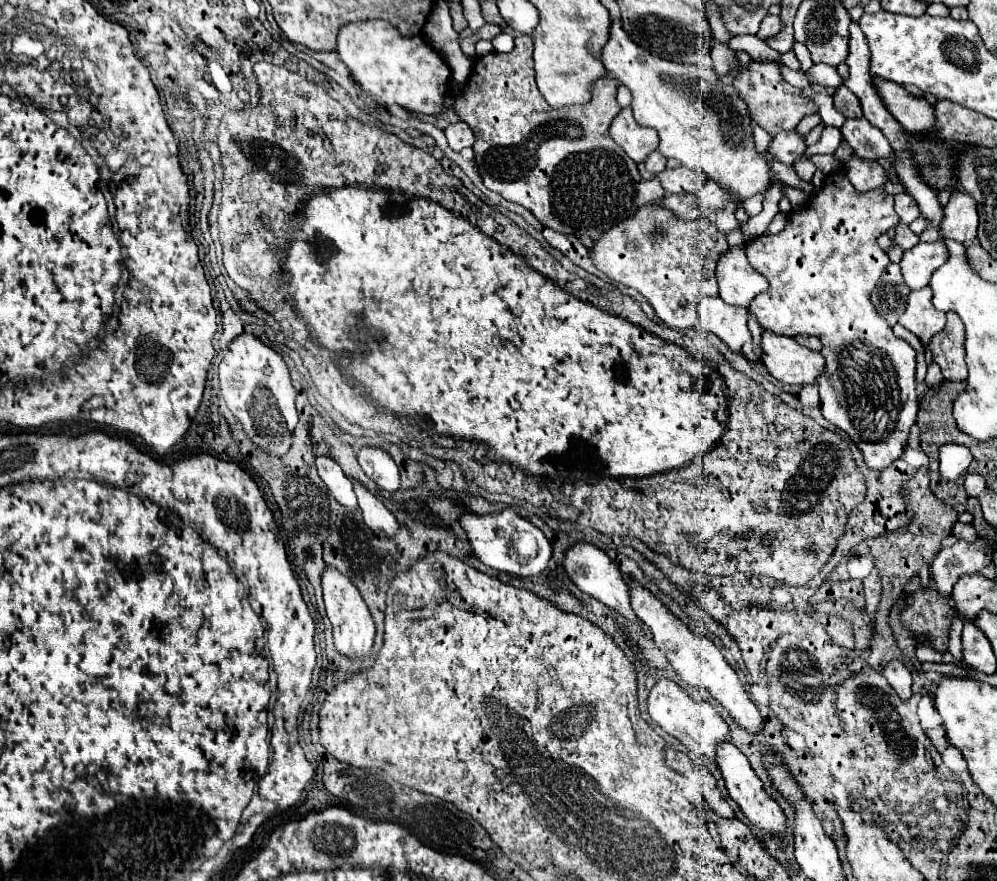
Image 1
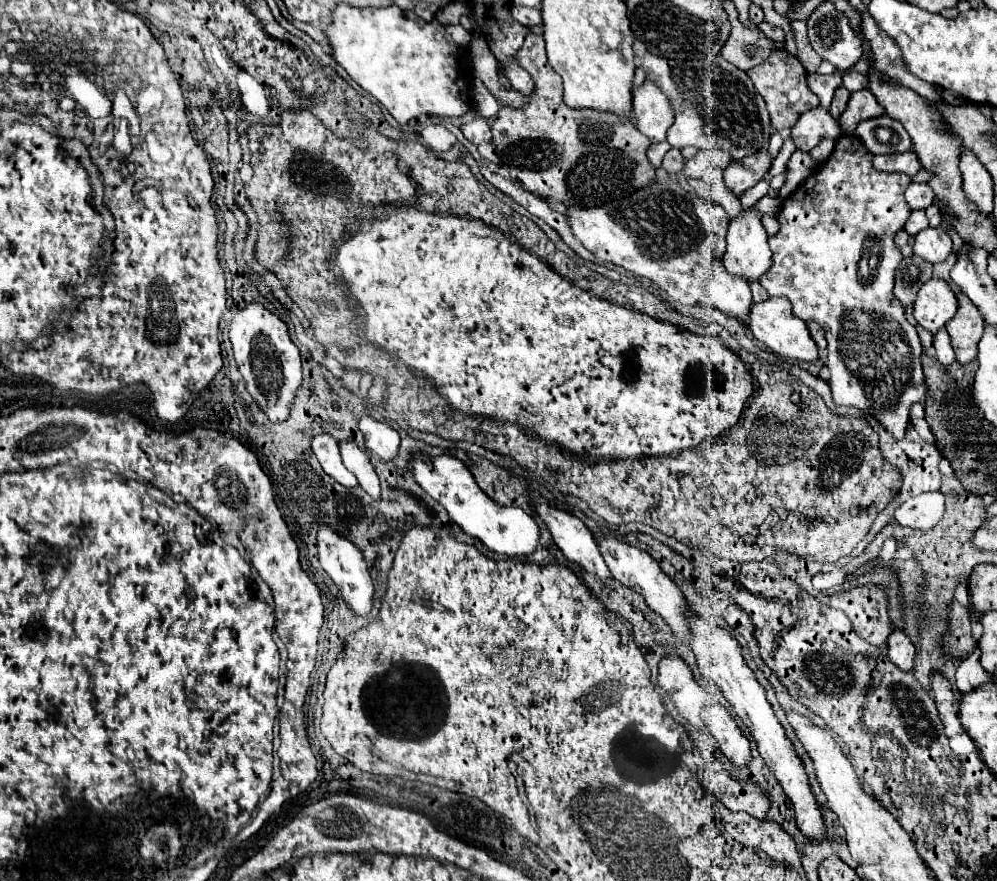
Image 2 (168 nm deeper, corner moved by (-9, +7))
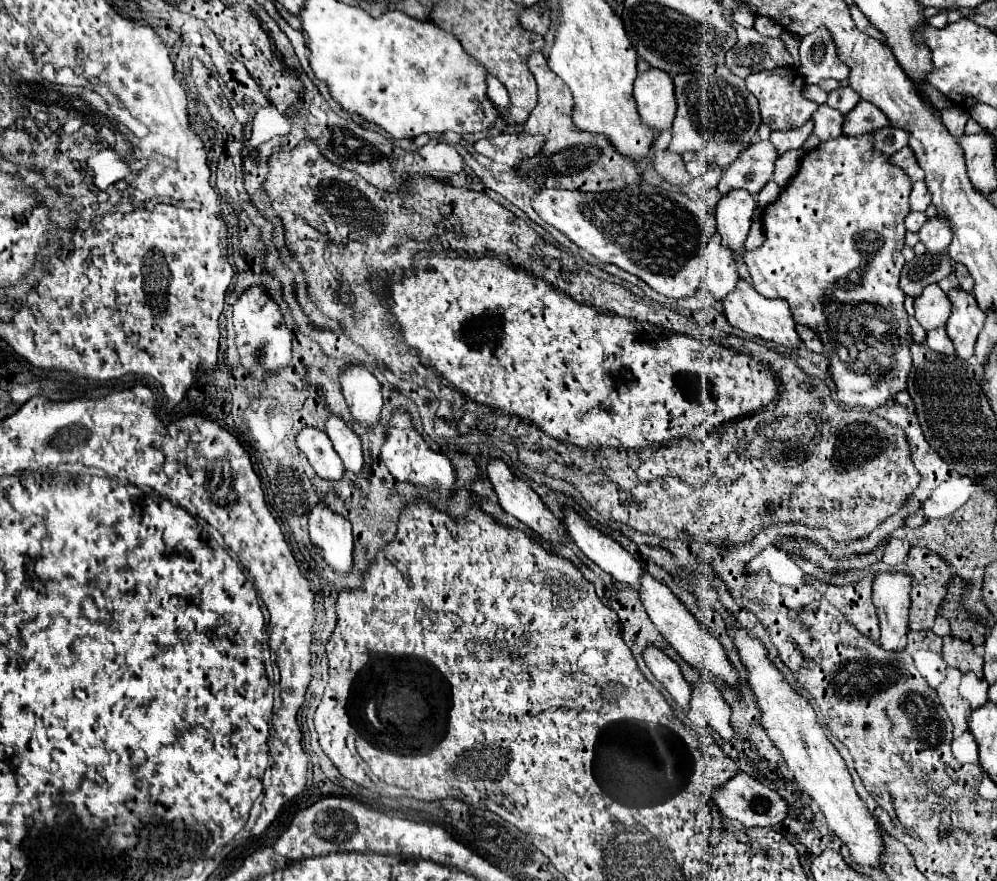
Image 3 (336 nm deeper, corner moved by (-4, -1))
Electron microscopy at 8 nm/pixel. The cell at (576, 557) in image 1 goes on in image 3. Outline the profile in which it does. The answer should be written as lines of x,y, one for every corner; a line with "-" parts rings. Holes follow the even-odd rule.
490,459
486,471
488,471
488,479
490,479
490,483
492,483
492,487
494,487
496,495
498,495
500,507
502,507
506,513
514,515
516,519
520,519
522,523
526,523
530,529
534,529
536,533
540,533
544,539
548,539
548,541
552,541
552,543
564,543
564,541
566,541
566,537
564,537
564,535
566,535
564,525
550,513
550,509
548,509
548,507
542,503
542,499
530,489
530,485
526,485
522,479
518,479
502,459

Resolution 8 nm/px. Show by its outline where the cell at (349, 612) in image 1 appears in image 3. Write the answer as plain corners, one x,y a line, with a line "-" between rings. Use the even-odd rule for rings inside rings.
318,503
310,513
310,539
316,553
326,559
334,571
350,571
354,553
350,521
336,515
328,505

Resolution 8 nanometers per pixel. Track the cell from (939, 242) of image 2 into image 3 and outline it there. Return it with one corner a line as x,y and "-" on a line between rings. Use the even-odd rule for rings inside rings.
944,217
928,219
928,223
918,233
920,233
920,241
932,253
938,253
938,251
946,249
950,245
950,241
952,241
950,221
946,221

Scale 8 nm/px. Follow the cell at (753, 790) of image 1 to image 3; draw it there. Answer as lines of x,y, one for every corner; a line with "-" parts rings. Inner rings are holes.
712,679
698,681
692,687
690,695
690,709
688,719
696,723
698,727
704,727
710,723
724,739
732,739
734,731
730,727
730,705
724,701
720,687

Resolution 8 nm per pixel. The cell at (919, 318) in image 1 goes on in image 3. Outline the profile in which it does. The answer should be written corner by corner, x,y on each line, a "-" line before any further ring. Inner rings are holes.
936,283
928,285
922,291
922,295
916,297
914,309
916,309
918,323
926,331
936,329
936,327
944,327
950,317
950,301
948,301
946,293

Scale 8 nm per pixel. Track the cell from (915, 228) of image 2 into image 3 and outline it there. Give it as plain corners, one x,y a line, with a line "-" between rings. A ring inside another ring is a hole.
910,213
908,217
906,217
906,229
908,231
920,231
920,227
924,225
928,221
928,217
926,217
926,213

